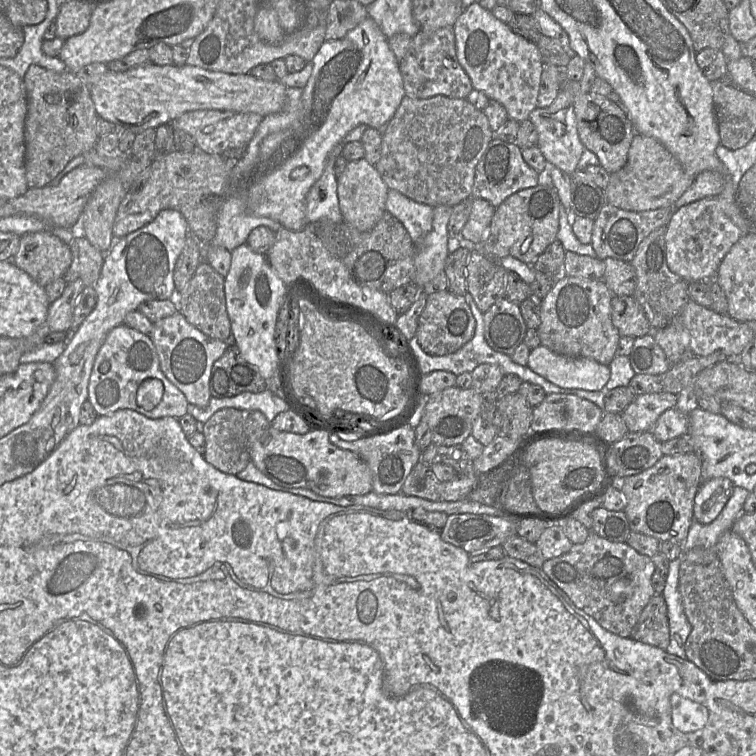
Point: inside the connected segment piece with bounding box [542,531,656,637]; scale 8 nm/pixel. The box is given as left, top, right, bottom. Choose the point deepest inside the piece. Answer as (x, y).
(610, 581)

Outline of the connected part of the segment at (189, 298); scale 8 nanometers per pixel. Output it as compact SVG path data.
M206 261L199 264L193 277L175 299L178 310L186 320L207 336L225 341L232 334L226 307L225 278Z

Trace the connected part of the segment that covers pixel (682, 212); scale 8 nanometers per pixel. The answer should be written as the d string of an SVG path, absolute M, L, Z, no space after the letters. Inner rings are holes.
M717 196L706 197L678 208L665 234L666 261L669 269L688 283L713 281L731 247L744 235L722 211Z

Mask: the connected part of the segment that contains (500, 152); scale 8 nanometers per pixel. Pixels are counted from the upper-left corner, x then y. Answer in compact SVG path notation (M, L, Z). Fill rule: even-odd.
M492 139L479 160L472 187L472 198L481 198L498 207L510 195L539 185L539 173L522 157L522 149L516 143Z

